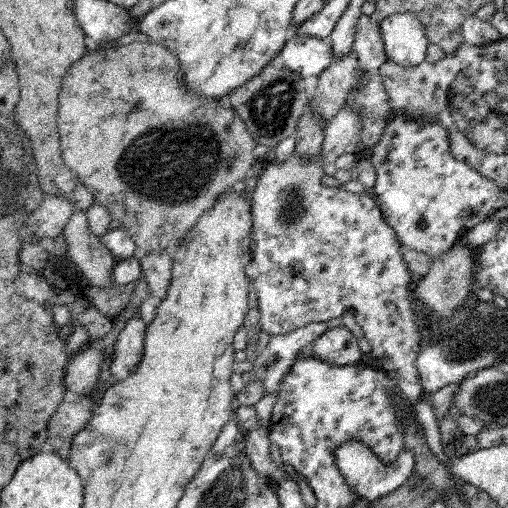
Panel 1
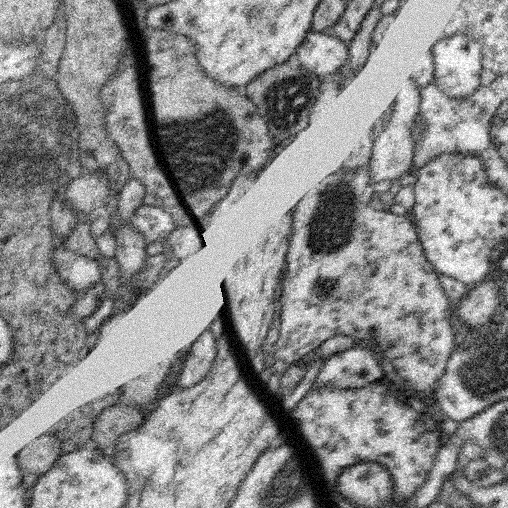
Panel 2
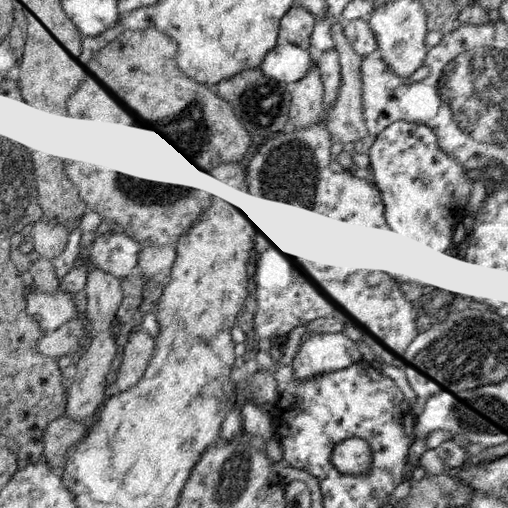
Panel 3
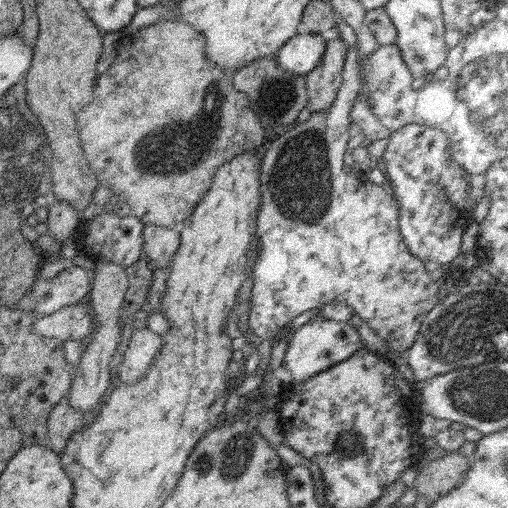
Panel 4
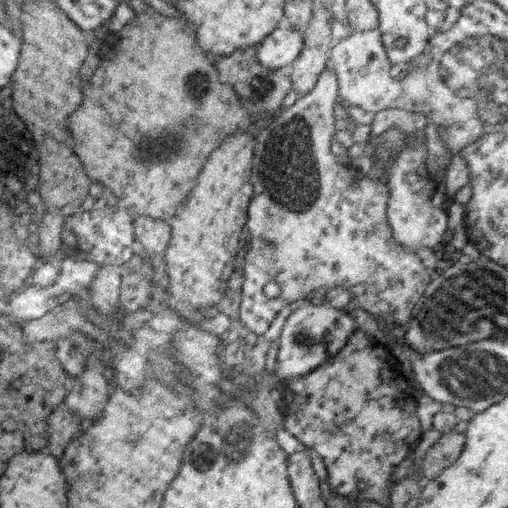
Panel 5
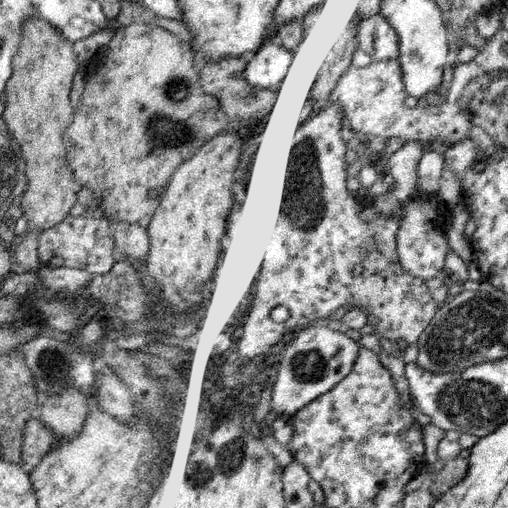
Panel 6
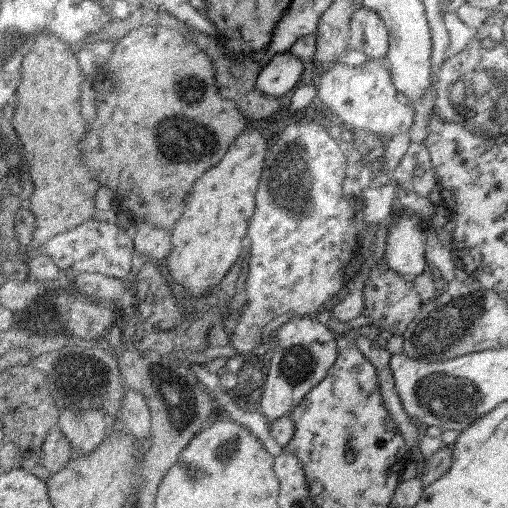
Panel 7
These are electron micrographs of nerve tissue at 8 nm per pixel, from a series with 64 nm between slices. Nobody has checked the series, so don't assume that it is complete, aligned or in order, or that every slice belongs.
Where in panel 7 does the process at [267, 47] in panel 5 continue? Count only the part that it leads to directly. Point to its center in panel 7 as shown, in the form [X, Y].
[285, 71]

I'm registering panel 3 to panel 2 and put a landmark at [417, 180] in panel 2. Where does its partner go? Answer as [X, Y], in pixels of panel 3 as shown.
[372, 146]

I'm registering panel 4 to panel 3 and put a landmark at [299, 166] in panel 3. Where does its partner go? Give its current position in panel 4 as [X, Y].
[315, 169]

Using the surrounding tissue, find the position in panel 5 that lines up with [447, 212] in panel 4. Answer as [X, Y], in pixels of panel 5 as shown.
[437, 194]

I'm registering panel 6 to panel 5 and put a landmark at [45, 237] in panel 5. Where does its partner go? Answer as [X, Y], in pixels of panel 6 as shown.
[25, 245]

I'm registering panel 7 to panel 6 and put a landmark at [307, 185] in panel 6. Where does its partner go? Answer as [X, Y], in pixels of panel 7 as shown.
[299, 182]

